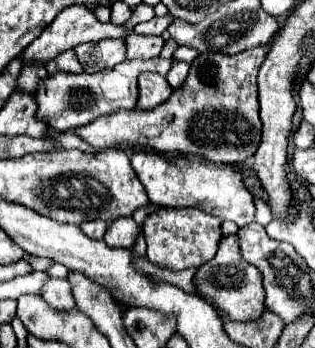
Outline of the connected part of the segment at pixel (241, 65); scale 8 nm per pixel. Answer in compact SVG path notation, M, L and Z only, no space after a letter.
M268 46L234 56L200 54L190 64L184 86L152 110L132 110L100 116L96 122L72 130L96 150L118 148L126 152L150 148L158 152L194 154L210 162L242 164L252 158L260 144L260 118L256 110L256 74Z

